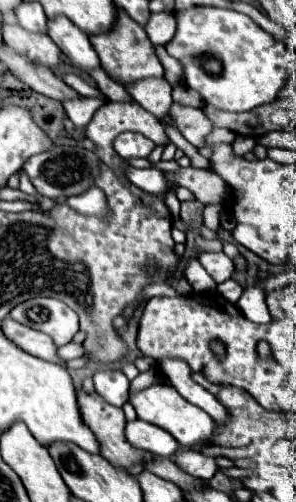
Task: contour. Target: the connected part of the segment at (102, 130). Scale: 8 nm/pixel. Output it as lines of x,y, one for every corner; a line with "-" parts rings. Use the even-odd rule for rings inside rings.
107,102
107,104
103,104
103,106
95,112
93,120
91,120
89,126
87,126
87,138
97,144
97,156
99,156
99,160
103,160
121,180
129,182
125,174
123,174
123,166
129,166
129,164
113,150
112,145
113,138
115,138
117,134
125,132
125,130
149,132
149,138
151,138
157,146
159,146
159,144
165,144
165,146
167,146
167,144
169,144
169,138
167,138
167,134
165,134
165,130
163,130
163,124
161,124
153,114
149,114
147,110
143,110
141,106
137,106
137,102

